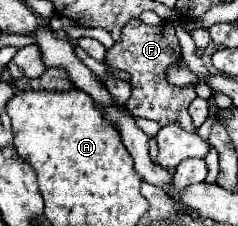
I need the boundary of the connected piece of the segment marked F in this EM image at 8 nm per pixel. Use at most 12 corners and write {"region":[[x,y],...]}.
{"region":[[135,19],[105,53],[131,75],[133,117],[195,131],[195,87],[163,69],[181,57],[173,23]]}

